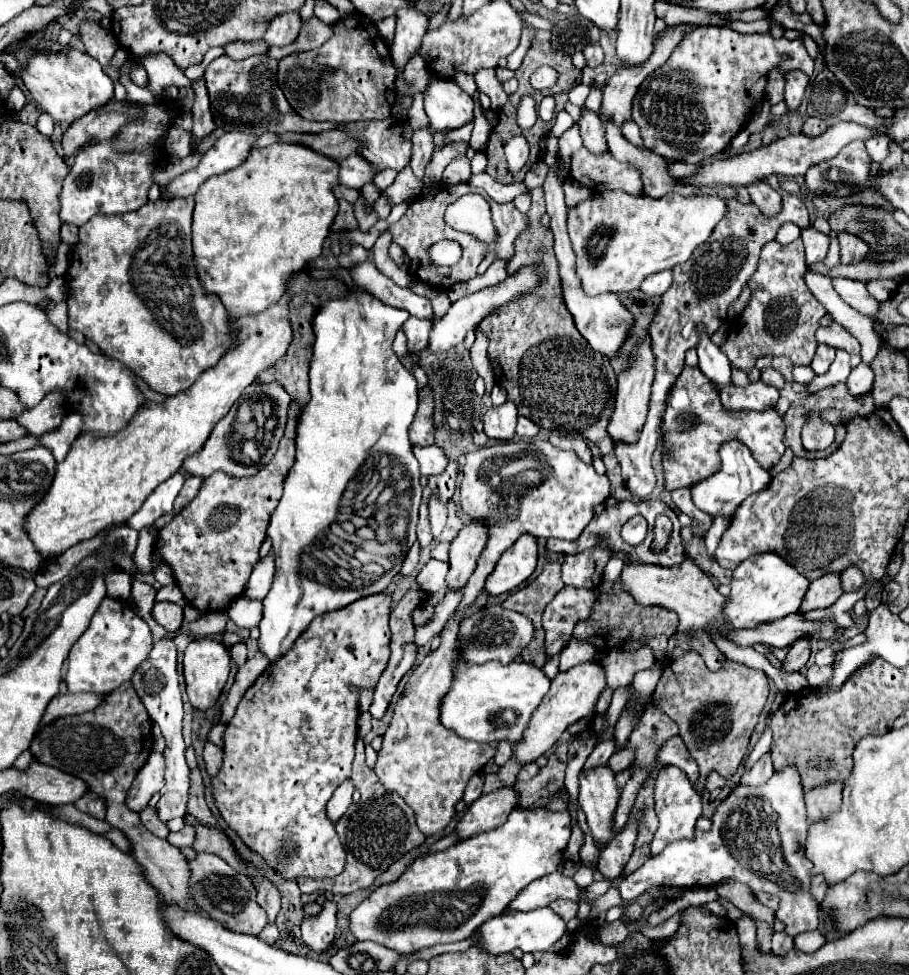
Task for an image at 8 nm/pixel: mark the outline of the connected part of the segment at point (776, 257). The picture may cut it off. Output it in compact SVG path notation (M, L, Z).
M801 239L789 245L779 245L777 241L771 241L763 247L759 267L749 279L753 295L739 315L737 323L729 331L727 341L721 345L731 365L749 371L751 367L755 367L755 361L761 355L783 355L789 357L793 365L811 365L817 349L815 331L819 329L821 319L827 311L807 289L803 279L805 273L807 263Z

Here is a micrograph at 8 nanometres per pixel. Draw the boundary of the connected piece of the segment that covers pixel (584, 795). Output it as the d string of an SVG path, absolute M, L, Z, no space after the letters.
M603 765L579 775L579 805L587 815L589 829L597 845L611 841L613 811L617 807L619 789L615 785L615 773Z

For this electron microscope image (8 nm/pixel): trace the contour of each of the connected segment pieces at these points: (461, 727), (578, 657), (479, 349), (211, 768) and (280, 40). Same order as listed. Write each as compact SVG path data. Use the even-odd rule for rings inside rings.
M487 661L483 665L455 663L453 667L455 677L451 689L441 699L439 723L463 739L479 743L499 743L505 739L517 743L523 735L525 723L529 723L535 707L549 691L547 675L525 661L513 661L509 665L497 661Z
M571 639L569 645L559 655L559 669L567 671L569 667L575 667L579 663L593 661L595 657L599 657L599 653L591 643L581 643L577 639Z
M475 327L475 343L471 345L469 353L471 353L471 361L473 361L473 367L477 369L479 377L485 379L485 387L487 387L487 395L489 395L491 387L495 385L495 379L493 379L493 371L491 371L491 365L487 359L487 337L479 327Z
M207 741L207 743L205 743L205 749L203 749L203 759L205 759L205 769L207 769L207 773L209 773L211 777L217 775L219 767L221 767L221 757L223 757L221 747L217 747L217 745L213 745L211 741Z
M289 11L289 13L281 13L277 17L273 17L269 21L269 27L265 31L265 41L269 45L289 45L293 43L293 39L297 37L297 27L301 27L301 17L299 11Z

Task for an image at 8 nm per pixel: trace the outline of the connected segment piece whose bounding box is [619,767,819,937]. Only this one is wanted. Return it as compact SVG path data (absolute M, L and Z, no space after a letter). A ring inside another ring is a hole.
M783 767L773 773L773 777L759 785L737 785L735 791L719 801L713 817L711 817L711 829L709 831L695 831L695 837L679 839L675 843L669 843L661 853L649 857L637 871L631 875L625 875L625 881L619 883L619 893L625 901L641 899L645 893L651 893L653 889L659 889L661 885L675 885L675 887L713 887L719 881L735 879L745 885L749 885L753 891L765 891L775 893L781 897L777 919L785 923L785 933L795 937L803 931L815 931L819 923L819 905L809 895L809 861L805 855L801 855L801 843L807 835L807 813L805 813L805 801L803 801L803 785L801 775L797 767Z

